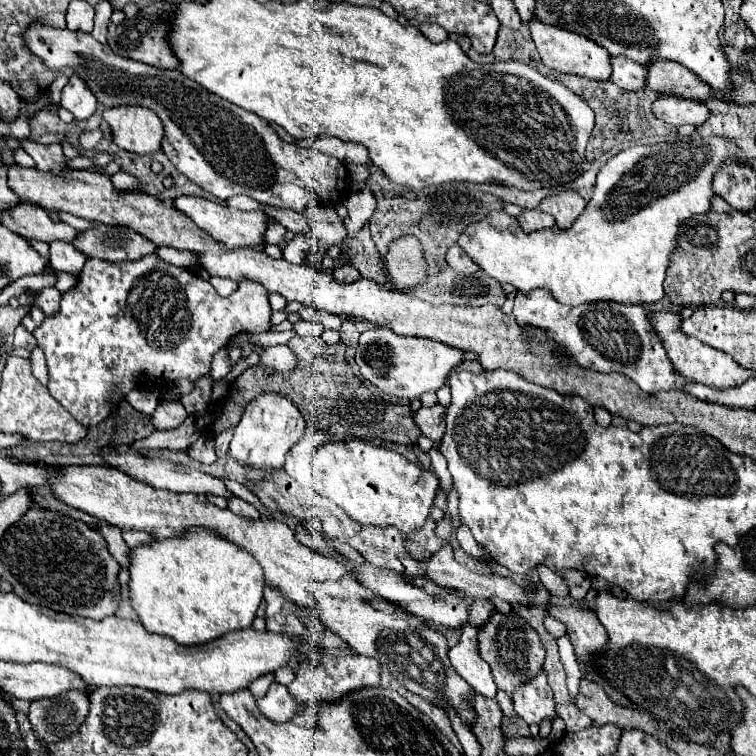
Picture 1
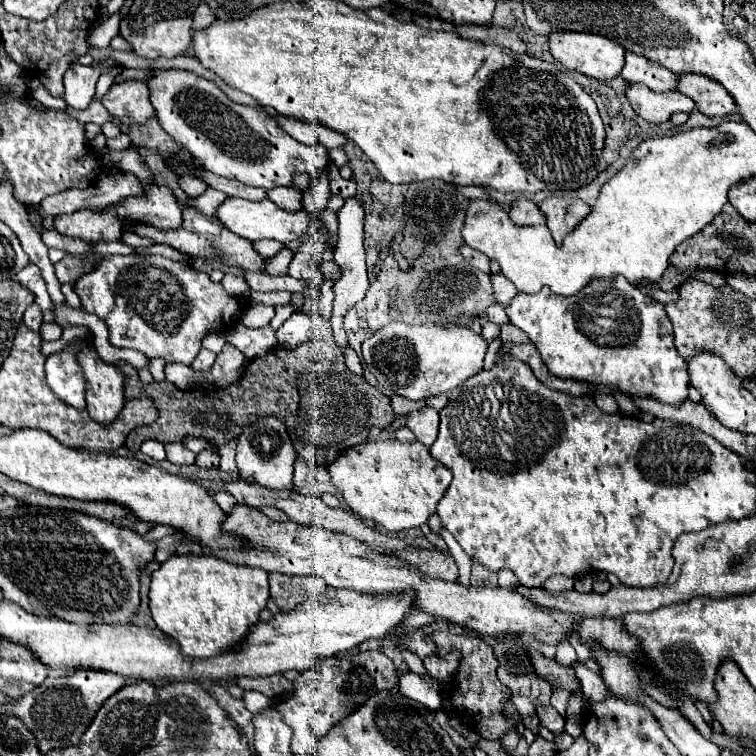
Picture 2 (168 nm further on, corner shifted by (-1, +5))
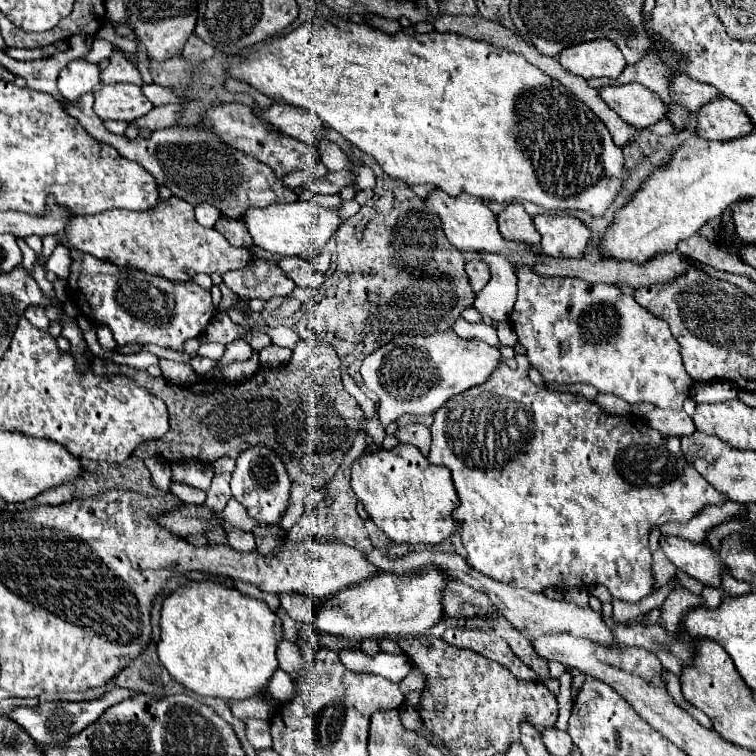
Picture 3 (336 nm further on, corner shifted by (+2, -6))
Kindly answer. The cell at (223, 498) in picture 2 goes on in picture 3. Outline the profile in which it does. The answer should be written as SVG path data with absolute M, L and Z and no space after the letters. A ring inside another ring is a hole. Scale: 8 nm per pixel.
M223 519L223 527L225 527L225 533L227 533L227 543L237 549L237 551L251 551L255 549L255 535L253 533L245 533L233 525L229 525L225 519Z

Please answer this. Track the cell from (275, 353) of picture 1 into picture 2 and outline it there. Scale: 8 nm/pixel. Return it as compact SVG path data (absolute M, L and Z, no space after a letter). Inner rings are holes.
M236 324L230 332L226 332L226 342L236 346L248 360L264 356L272 346L276 346L276 336L270 326L264 328L248 328L242 324Z

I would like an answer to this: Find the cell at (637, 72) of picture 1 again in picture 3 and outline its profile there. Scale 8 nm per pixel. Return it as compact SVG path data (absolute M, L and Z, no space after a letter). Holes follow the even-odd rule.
M677 75L669 81L669 97L691 113L695 113L701 105L705 105L707 101L719 95L721 93L713 91L713 87L707 87L705 83L697 83L687 75Z

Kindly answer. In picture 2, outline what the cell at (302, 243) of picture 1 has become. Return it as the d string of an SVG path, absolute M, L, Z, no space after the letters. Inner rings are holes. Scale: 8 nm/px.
M320 172L318 176L314 176L308 192L304 194L304 208L312 214L314 220L318 220L318 214L326 208L330 196L330 186L328 186L328 172Z

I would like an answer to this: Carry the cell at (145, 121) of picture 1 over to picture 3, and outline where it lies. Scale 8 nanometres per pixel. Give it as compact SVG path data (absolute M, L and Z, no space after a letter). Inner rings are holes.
M131 83L105 85L95 91L93 111L97 117L109 117L113 121L135 121L147 115L153 109L153 103L143 95L141 87Z

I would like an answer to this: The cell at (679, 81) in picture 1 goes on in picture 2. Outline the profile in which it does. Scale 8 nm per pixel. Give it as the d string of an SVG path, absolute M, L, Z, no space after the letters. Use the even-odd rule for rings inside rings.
M682 74L678 82L678 90L684 96L692 98L696 108L704 116L724 118L738 112L732 96L728 96L728 92L724 92L724 88L716 84L716 80L708 80L704 76L694 76L694 74Z

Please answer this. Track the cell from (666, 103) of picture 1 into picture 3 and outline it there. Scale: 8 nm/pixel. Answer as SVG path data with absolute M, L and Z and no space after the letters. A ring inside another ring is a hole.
M639 83L603 87L599 93L603 101L623 121L627 121L637 129L647 129L657 121L665 119L669 113L669 107L663 103L663 99L659 99L653 91L641 87Z

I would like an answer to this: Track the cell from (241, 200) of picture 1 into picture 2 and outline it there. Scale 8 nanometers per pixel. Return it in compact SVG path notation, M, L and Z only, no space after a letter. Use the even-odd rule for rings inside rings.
M208 188L202 196L196 196L196 198L188 198L186 204L182 204L184 208L196 208L208 216L216 216L216 208L226 200L226 194L224 192L218 192L214 188Z

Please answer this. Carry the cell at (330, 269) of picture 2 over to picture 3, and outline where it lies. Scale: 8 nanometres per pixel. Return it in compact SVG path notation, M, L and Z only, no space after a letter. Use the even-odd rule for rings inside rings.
M253 247L253 251L257 251L257 257L261 259L271 259L275 263L279 263L279 267L287 273L289 279L295 281L295 285L301 287L321 287L325 277L323 273L315 271L313 265L301 257L293 257L293 259L281 259L279 255L269 255L269 251L261 251L259 247Z

